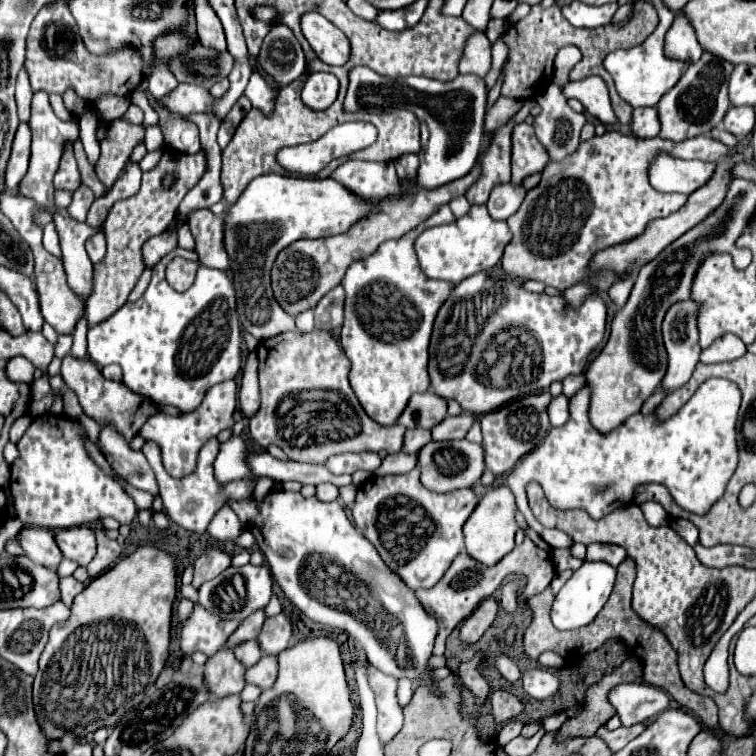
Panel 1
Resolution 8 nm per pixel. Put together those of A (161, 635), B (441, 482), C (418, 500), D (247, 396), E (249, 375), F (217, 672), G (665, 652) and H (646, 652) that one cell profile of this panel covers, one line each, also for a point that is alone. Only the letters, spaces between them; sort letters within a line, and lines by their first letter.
A
B
C
D E
F
G H

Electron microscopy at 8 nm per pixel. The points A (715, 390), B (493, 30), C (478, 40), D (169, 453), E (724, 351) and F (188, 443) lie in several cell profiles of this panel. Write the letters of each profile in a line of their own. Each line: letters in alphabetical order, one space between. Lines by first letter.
A
B
C
D F
E

